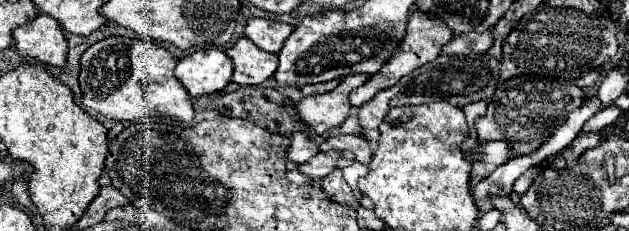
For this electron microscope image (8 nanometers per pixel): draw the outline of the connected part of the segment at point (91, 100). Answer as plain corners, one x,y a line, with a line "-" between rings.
108,37
84,51
80,57
82,105
114,121
132,121
142,117
170,117
188,125
194,117
192,97
174,77
176,61
164,47
126,37

